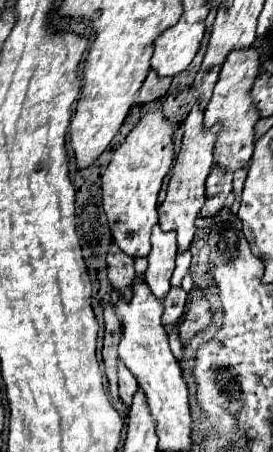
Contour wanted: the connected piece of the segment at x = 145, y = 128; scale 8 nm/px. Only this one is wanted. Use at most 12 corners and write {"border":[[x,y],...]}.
{"border":[[145,115],[101,177],[119,249],[147,257],[173,129]]}

